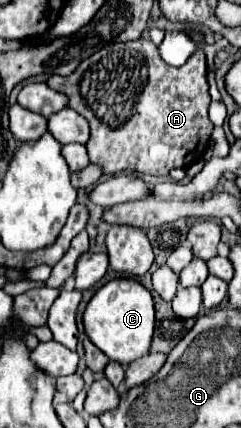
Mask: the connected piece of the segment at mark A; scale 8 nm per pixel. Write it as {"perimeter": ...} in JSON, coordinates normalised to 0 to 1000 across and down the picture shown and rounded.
{"perimeter":[[[581,86],[564,96],[448,105],[349,138],[282,180],[216,175],[191,194],[232,213],[266,213],[266,222],[282,222],[282,250],[365,283],[365,367],[382,381],[415,381],[440,409],[697,409],[705,395],[772,395],[846,367],[846,348],[863,343],[863,320],[880,315],[888,292],[863,278],[871,222],[855,189],[855,129],[838,119],[813,119],[755,157],[705,157],[664,138],[647,105],[622,91]]]}

